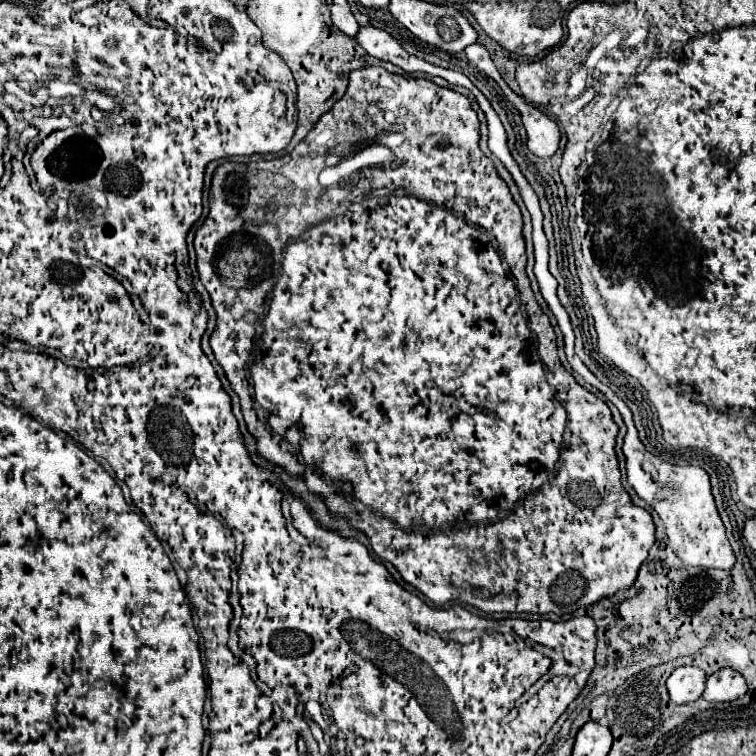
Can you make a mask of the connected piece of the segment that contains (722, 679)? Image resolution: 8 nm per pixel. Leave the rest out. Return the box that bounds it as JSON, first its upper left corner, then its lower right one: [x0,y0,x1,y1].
[703,668,745,702]

